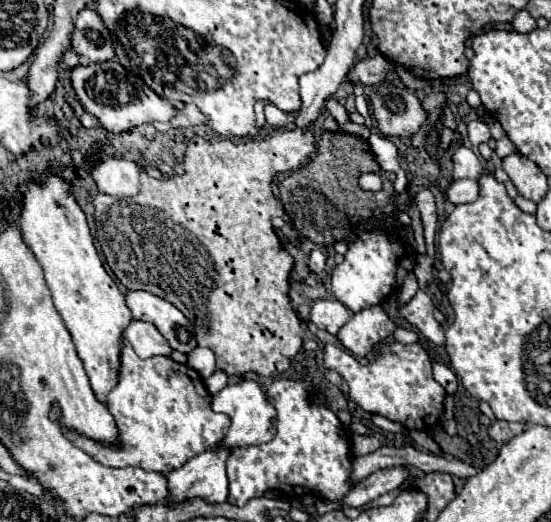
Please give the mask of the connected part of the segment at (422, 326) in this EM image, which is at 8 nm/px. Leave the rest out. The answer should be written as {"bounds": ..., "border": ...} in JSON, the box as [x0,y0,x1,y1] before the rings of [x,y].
{"bounds":[399,290,445,346],"border":[[[419,290],[419,292],[415,294],[415,298],[413,298],[407,306],[399,308],[399,312],[401,312],[403,318],[405,318],[409,324],[413,324],[427,340],[431,340],[431,342],[437,344],[437,346],[445,344],[445,330],[443,330],[443,326],[435,320],[435,316],[433,316],[432,299],[429,298],[425,292]]]}

